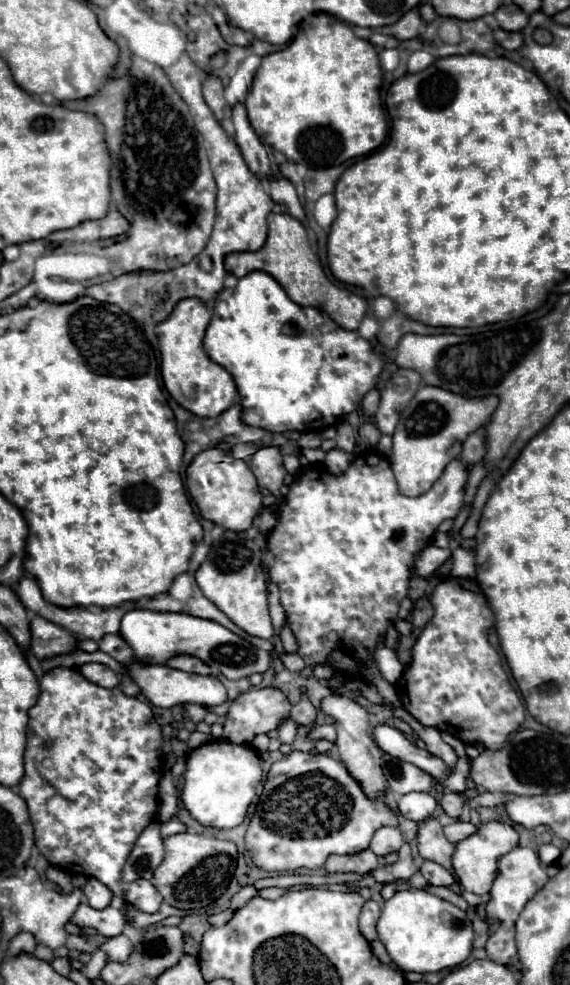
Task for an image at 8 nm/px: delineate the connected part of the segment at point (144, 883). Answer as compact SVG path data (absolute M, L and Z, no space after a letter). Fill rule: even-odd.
M134 880L126 890L126 900L142 912L156 912L162 904L160 892L150 880Z

